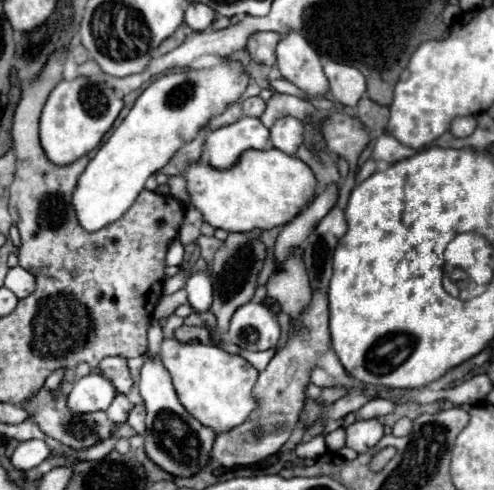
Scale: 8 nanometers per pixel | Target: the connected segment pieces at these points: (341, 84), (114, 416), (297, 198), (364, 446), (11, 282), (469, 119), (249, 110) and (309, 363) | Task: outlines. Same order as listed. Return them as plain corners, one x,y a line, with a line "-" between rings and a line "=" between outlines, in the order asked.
328,62
324,66
324,74
330,82
332,98
344,106
354,108
366,92
364,74
354,66
340,64
340,62
=
116,394
116,398
112,400
112,404
108,406
106,414
116,424
116,422
126,422
130,410
132,410
132,404
128,402
128,398
124,394
=
276,148
270,150
246,150
238,158
238,164
234,168
218,170
210,164
204,164
202,160
190,162
184,172
186,178
186,192
188,192
188,206
196,208
204,222
208,222
212,228
222,228
226,232
248,232
248,230
268,230
280,224
288,224
298,216
298,212
314,198
314,188
316,188
316,178
312,170
296,156
288,156
=
378,418
372,420
360,420
348,426
348,438
346,444
348,448
354,448
358,454
368,452
376,442
384,436
384,426
=
14,266
14,268
8,270
8,274
4,278
4,286
8,290
12,290
18,298
26,298
26,296
30,296
34,292
36,278
30,272
26,272
24,268
=
462,116
462,118
454,118
452,126
450,126
450,132
456,136
456,138
466,138
474,132
476,128
476,118
474,116
=
254,96
254,98
246,98
244,102
242,102
242,112
244,112
244,116
262,116
262,112
264,112
264,108
266,108
266,102
260,98
260,96
=
314,292
310,306
300,316
302,328
294,334
290,334
284,350
280,350
266,370
260,372
258,382
252,390
252,396
256,400
256,410
248,416
244,424
238,428
232,428
230,432
222,432
216,436
212,456
216,462
220,462
224,468
234,466
252,466
268,456
276,454
282,444
290,438
294,426
298,424
298,414
308,398
306,386
308,386
308,374
310,370
320,364
320,358
330,348
330,332
328,332
328,300
324,292

